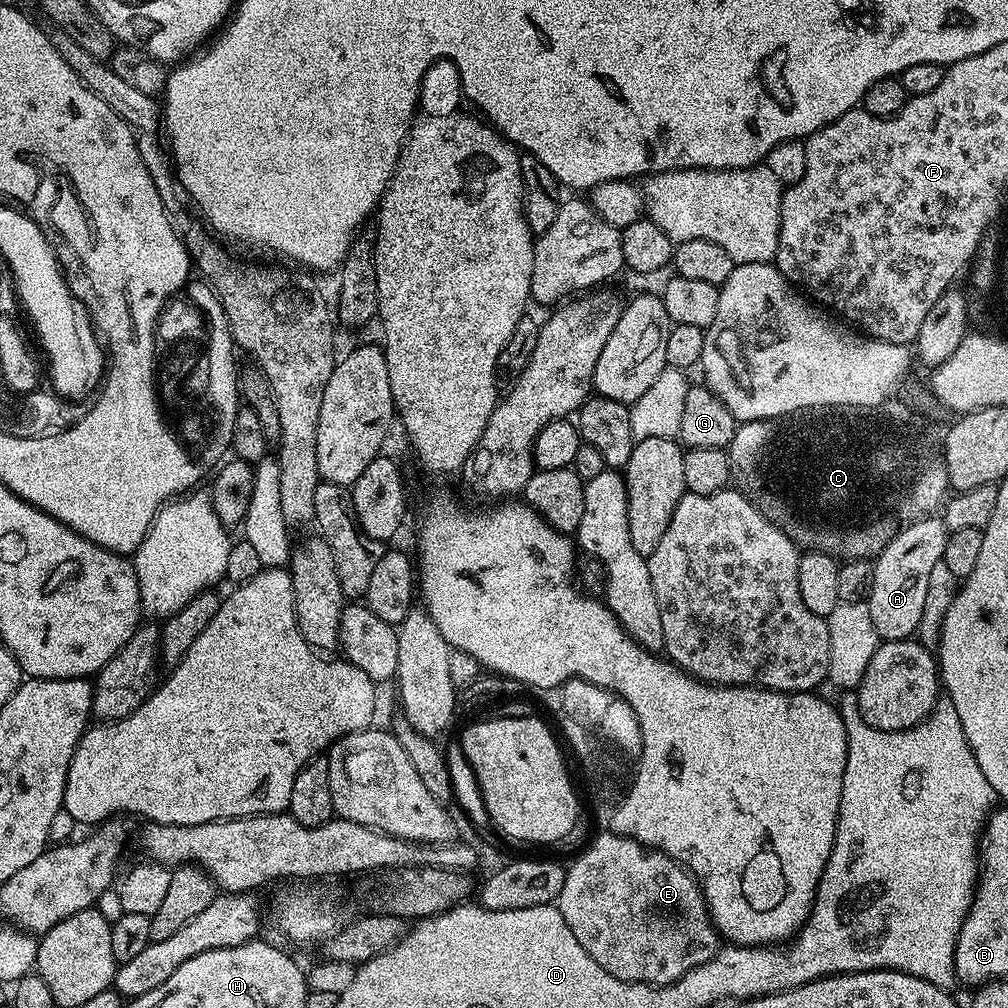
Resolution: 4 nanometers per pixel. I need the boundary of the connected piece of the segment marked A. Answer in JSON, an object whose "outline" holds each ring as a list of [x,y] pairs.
{"outline":[[[929,514],[912,521],[913,524],[893,535],[891,542],[874,560],[874,590],[870,590],[866,603],[881,641],[907,640],[919,633],[922,606],[926,606],[926,585],[930,583],[934,566],[944,559],[949,530],[943,519]]]}

